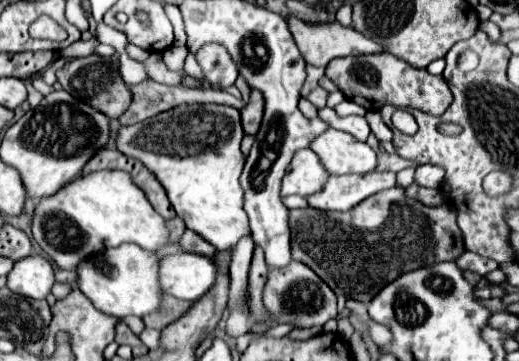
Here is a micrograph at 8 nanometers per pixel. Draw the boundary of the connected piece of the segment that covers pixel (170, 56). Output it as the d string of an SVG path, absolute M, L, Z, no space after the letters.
M179 46L179 48L169 48L163 52L163 62L167 64L169 70L183 70L183 62L187 58L187 48L185 46Z

